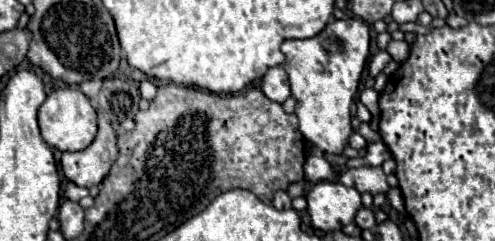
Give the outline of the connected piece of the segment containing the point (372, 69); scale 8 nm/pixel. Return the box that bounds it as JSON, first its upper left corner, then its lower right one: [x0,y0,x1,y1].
[369,50,391,77]

